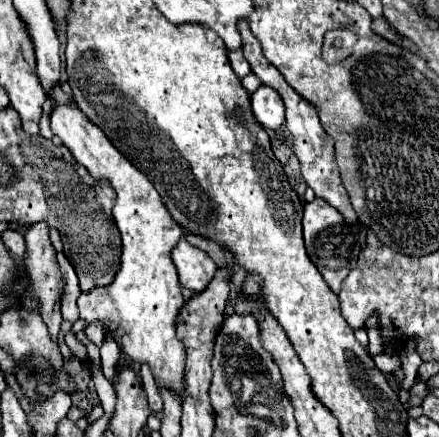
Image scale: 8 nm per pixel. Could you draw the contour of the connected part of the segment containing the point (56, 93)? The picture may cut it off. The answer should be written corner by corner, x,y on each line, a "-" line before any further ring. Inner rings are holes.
60,84
55,85
51,91
49,91
50,97
57,105
71,105
73,103
72,94
67,95
61,90

